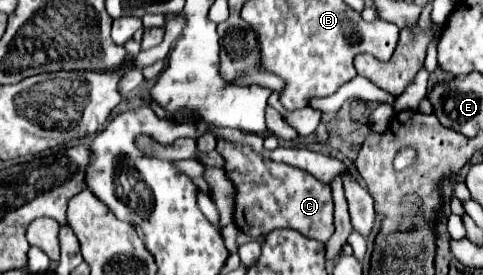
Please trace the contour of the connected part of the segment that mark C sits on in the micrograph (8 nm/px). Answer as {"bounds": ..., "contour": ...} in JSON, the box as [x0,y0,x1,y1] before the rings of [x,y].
{"bounds":[216,140,334,242],"contour":[[[218,140],[216,150],[226,158],[226,178],[236,190],[234,224],[238,230],[256,238],[276,228],[292,228],[318,242],[326,242],[334,234],[334,202],[328,184],[318,182],[300,168],[270,162],[246,144]]]}

